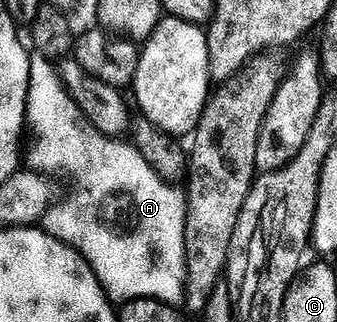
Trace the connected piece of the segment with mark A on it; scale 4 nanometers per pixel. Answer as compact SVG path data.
M39 57L31 58L30 61L26 121L29 138L30 135L34 138L30 152L27 150L24 155L29 170L45 177L59 175L62 179L78 183L63 203L55 202L42 216L40 223L44 230L86 258L111 300L159 299L162 303L181 304L186 298L185 194L158 176L133 142L101 135L86 120L84 112L66 90L59 68L53 62Z

